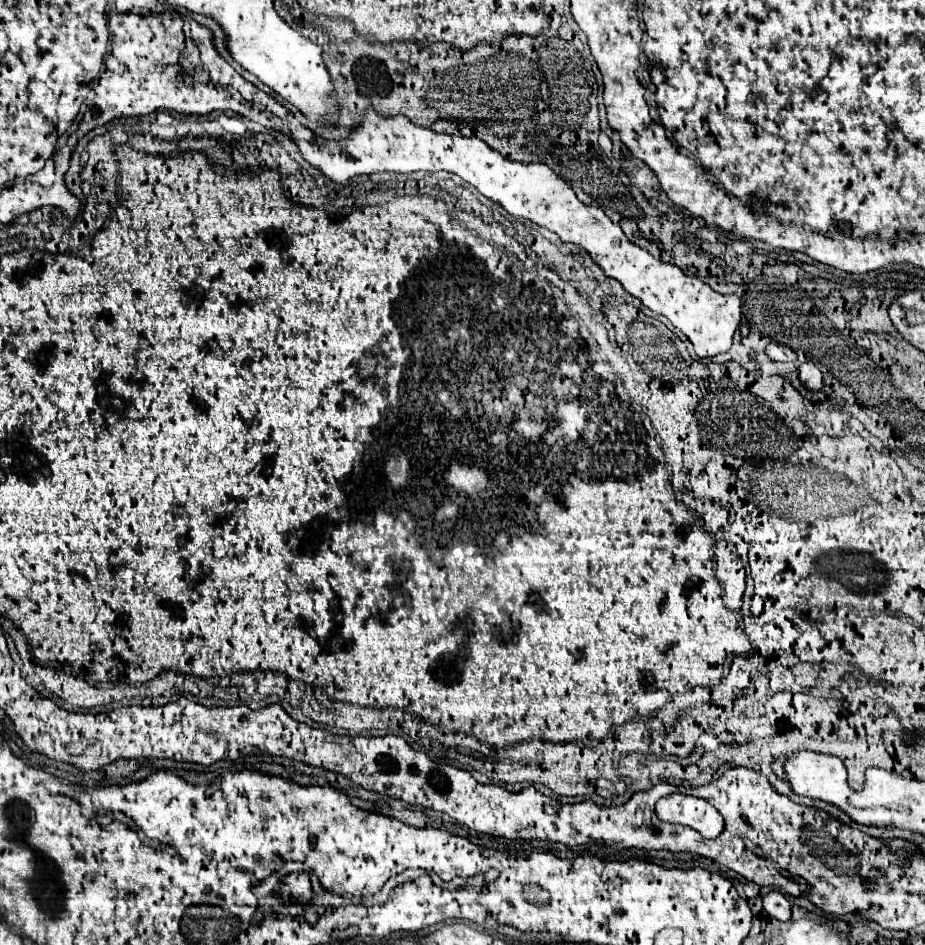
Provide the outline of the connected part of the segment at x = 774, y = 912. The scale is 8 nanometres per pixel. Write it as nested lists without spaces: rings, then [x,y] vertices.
[[[778,890],[768,892],[768,894],[762,898],[762,902],[764,902],[764,910],[766,910],[772,918],[782,920],[782,922],[790,920],[790,916],[792,916],[792,904],[788,902],[788,898],[786,898],[782,892],[778,892]]]

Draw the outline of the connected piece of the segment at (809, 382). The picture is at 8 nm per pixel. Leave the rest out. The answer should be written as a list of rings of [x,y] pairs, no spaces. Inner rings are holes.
[[[804,362],[798,366],[798,378],[802,382],[802,386],[808,390],[808,392],[820,392],[824,382],[822,382],[822,372],[818,370],[816,364],[812,362]]]

